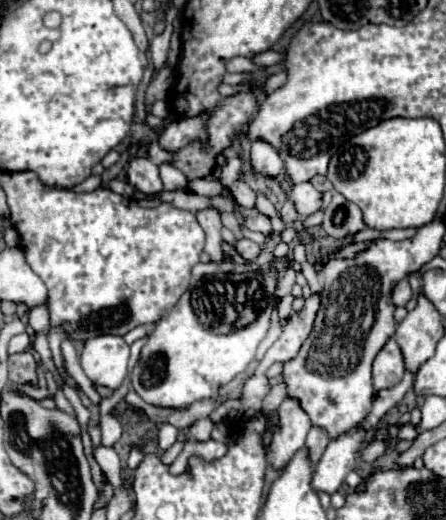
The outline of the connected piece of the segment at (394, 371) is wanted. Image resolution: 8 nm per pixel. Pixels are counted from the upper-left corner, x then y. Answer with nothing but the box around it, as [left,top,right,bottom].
[373,338,405,390]

